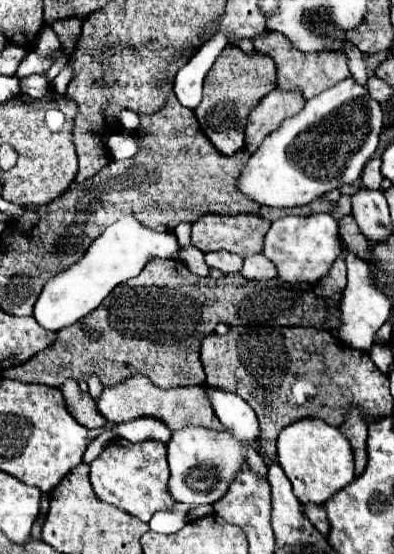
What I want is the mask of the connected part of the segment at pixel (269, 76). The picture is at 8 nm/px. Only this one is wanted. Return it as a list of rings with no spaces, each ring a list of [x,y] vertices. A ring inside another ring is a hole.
[[[226,45],[204,79],[202,103],[194,109],[206,137],[224,155],[234,155],[244,147],[244,127],[252,105],[258,105],[276,87],[276,65],[262,53],[244,53],[240,47]]]

